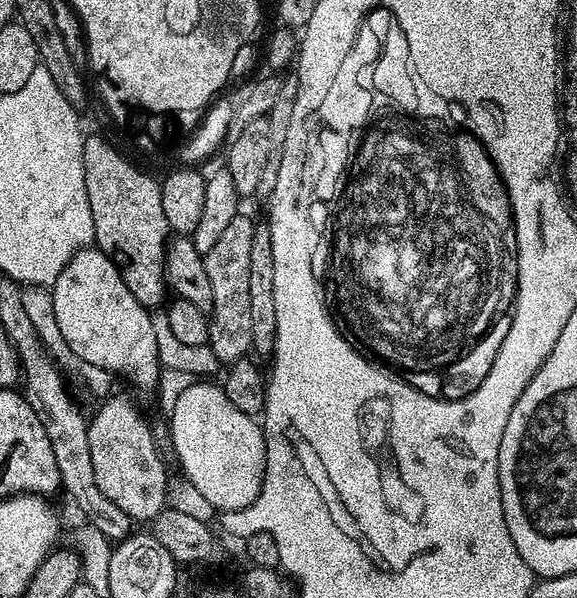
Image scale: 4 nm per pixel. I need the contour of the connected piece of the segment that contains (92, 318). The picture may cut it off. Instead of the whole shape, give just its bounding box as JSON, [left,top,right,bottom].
[52,248,160,391]

